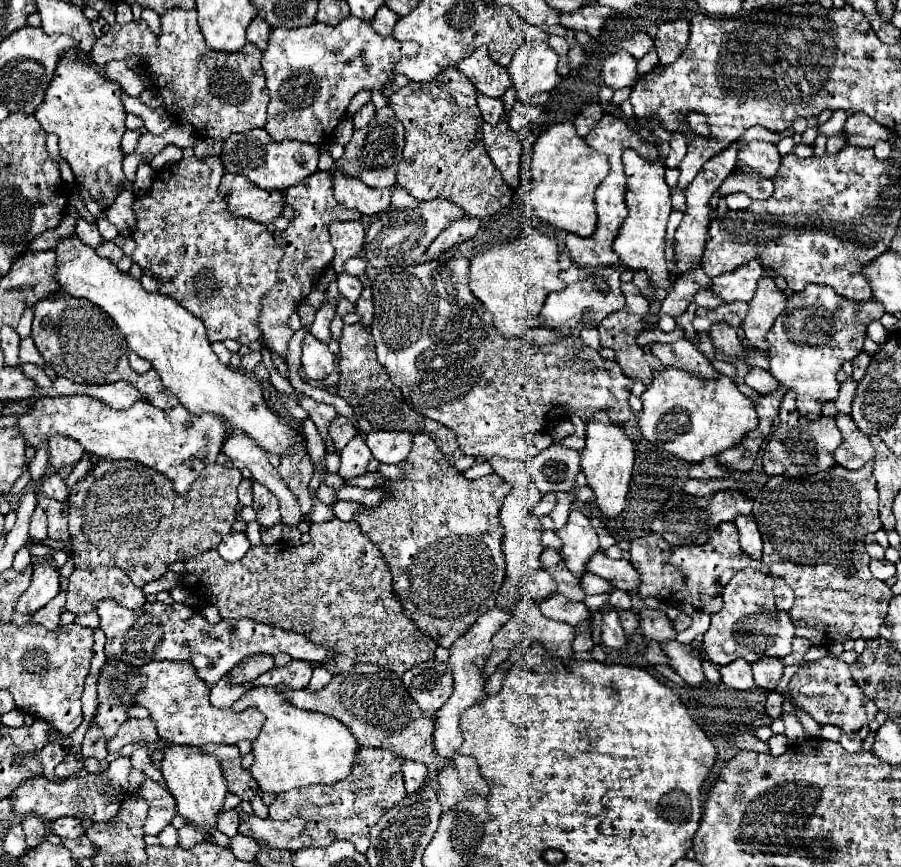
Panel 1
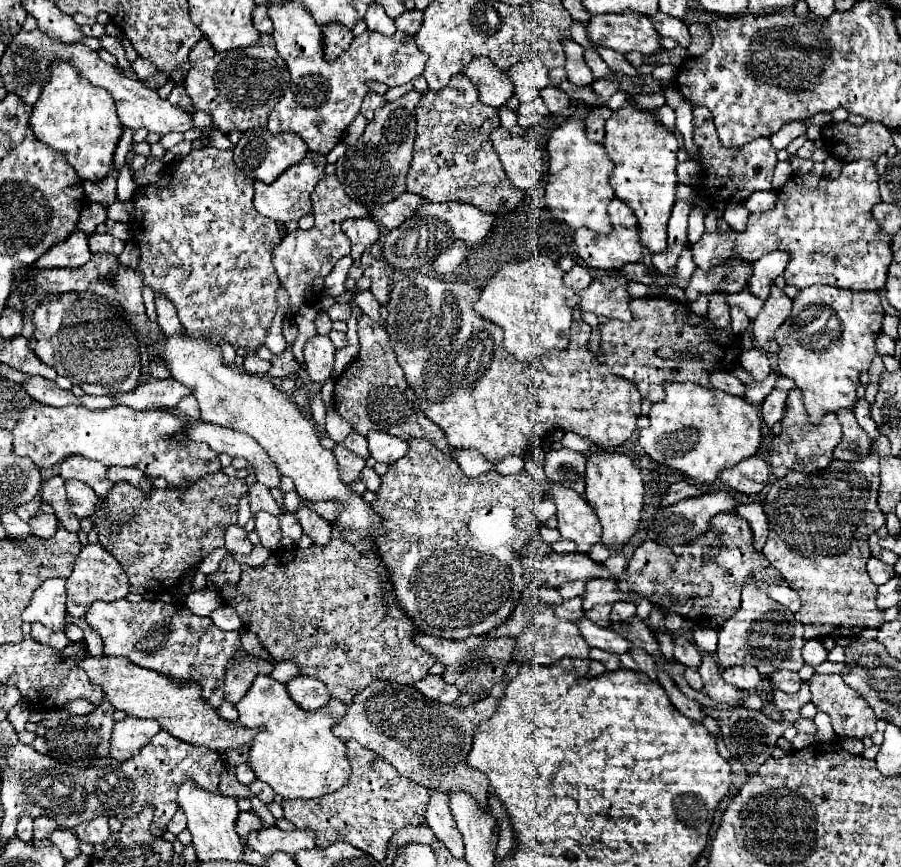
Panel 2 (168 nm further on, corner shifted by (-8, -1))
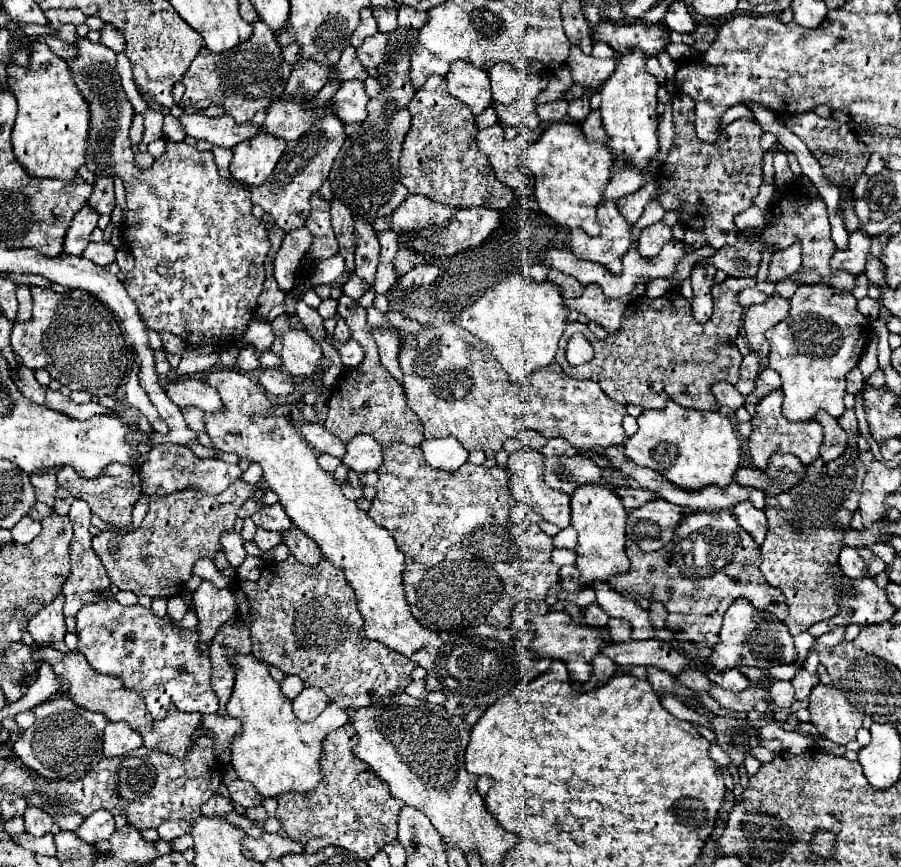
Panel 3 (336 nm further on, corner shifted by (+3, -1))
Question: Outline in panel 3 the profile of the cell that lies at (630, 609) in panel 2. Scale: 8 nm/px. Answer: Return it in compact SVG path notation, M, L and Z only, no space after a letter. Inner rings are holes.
M597 603L585 607L583 617L585 617L585 623L591 625L591 627L605 627L607 621L609 621L609 615Z

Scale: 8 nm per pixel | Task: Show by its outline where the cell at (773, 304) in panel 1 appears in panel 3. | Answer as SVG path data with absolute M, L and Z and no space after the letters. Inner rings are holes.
M771 295L765 303L751 305L743 319L745 337L749 341L749 347L759 357L767 359L769 355L769 343L765 339L765 331L777 323L781 323L787 317L789 311L789 299L783 299L781 295Z

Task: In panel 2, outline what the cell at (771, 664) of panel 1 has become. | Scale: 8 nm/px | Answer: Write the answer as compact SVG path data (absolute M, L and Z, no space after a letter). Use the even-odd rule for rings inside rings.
M774 671L774 675L768 677L768 681L784 693L796 693L802 685L798 673L792 673L792 671Z

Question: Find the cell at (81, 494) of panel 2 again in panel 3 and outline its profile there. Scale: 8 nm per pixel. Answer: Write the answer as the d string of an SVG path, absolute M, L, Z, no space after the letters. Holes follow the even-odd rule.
M77 499L73 505L71 505L71 511L69 511L69 519L73 523L73 529L75 529L75 535L73 535L73 541L71 541L71 547L69 547L69 559L71 559L71 575L67 577L65 581L65 587L63 587L63 595L65 595L65 607L63 607L63 613L65 616L76 616L79 613L79 609L85 605L85 603L91 603L91 601L99 601L111 581L107 577L107 571L105 567L101 565L99 557L95 555L93 547L91 547L91 533L89 533L89 525L91 525L91 509L87 507L85 501Z

